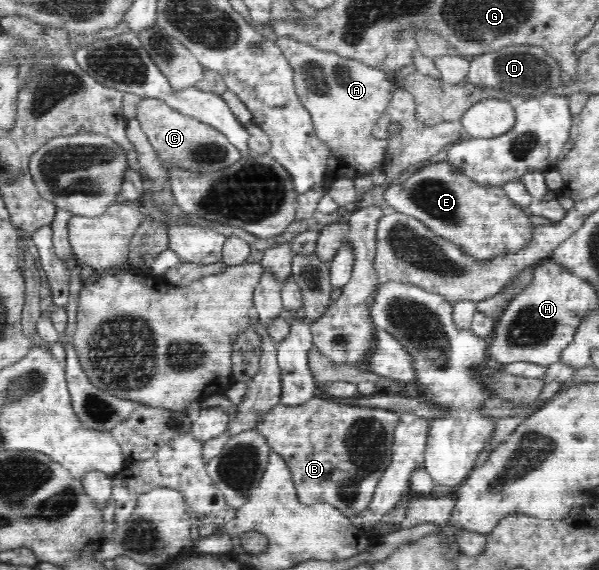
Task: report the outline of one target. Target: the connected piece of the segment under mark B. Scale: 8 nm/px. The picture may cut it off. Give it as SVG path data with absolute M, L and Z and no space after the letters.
M330 399L329 420L325 422L325 430L319 430L319 446L281 446L281 459L290 468L298 500L306 505L325 501L351 520L363 512L372 499L379 476L391 465L394 430L399 418L400 414L393 410L337 404Z

